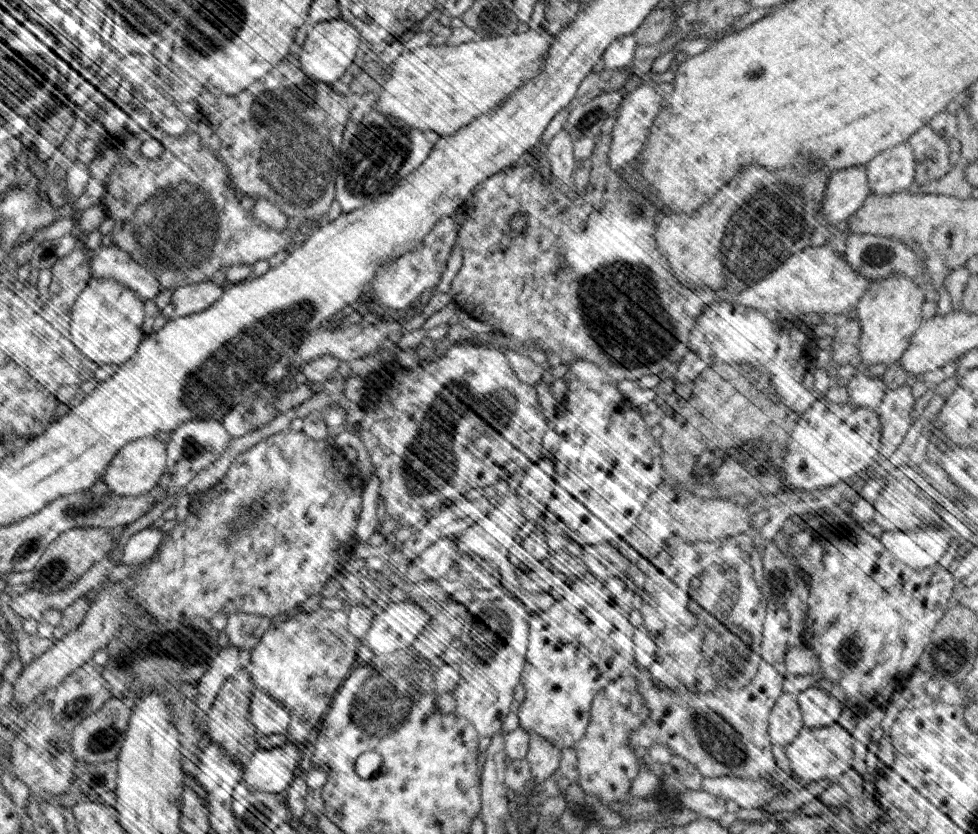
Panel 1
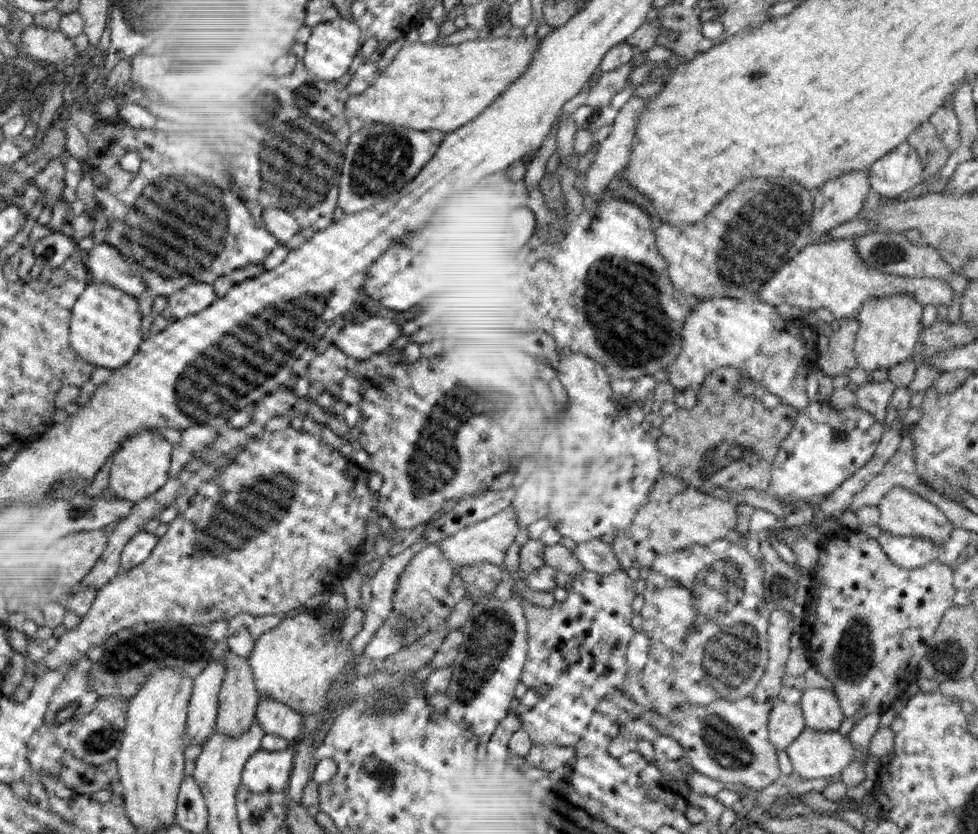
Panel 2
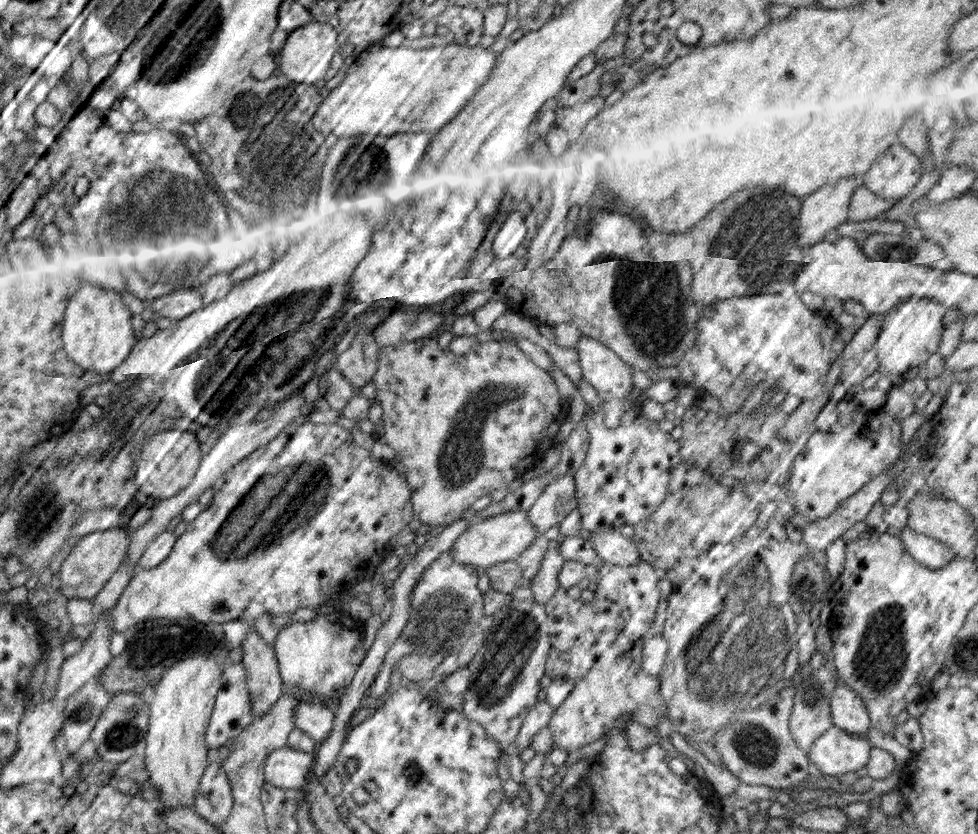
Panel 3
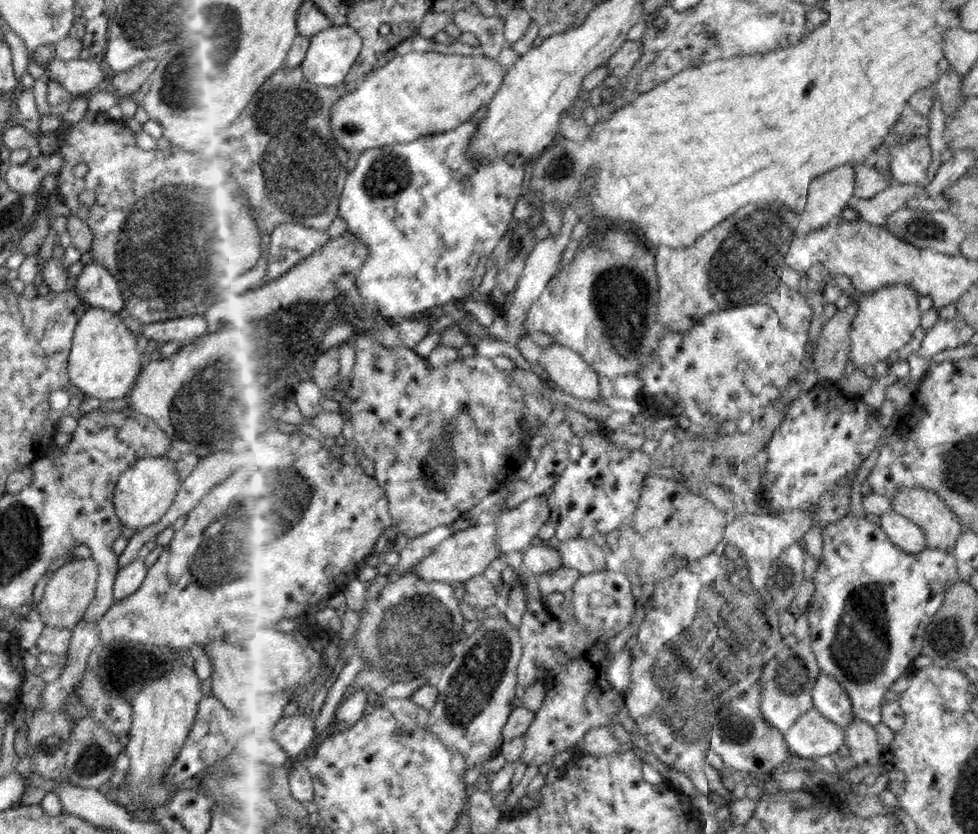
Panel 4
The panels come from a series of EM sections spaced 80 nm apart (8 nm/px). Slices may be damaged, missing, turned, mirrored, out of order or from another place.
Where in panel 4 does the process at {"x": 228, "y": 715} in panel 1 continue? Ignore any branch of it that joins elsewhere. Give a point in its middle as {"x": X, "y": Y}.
{"x": 231, "y": 678}

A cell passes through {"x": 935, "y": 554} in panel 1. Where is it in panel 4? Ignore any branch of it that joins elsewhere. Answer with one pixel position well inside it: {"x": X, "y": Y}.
{"x": 908, "y": 536}

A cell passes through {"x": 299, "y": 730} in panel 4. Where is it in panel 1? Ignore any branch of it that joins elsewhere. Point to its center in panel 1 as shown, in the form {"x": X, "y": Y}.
{"x": 268, "y": 717}

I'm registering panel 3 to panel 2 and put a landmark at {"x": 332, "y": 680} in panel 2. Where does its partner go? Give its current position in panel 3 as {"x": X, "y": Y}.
{"x": 356, "y": 676}

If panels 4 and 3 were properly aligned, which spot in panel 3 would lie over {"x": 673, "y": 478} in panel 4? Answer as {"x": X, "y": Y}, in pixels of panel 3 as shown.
{"x": 699, "y": 466}

